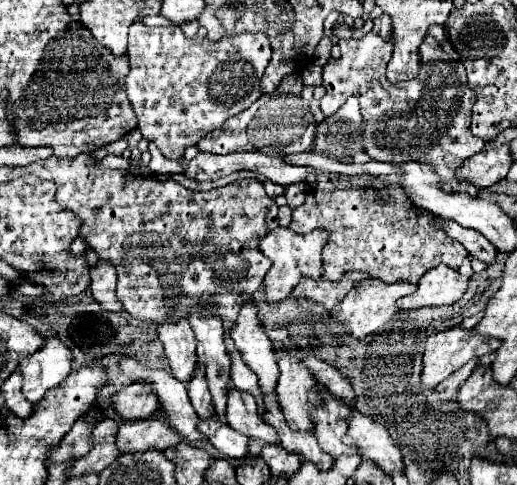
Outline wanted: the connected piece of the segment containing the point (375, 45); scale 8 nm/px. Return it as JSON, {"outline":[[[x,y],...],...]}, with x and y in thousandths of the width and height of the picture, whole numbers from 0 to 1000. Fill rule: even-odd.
{"outline":[[[712,66],[696,82],[658,82],[654,95],[662,115],[654,124],[634,124],[623,144],[623,173],[631,181],[631,198],[619,206],[623,231],[642,239],[673,198],[689,198],[704,252],[704,309],[720,330],[754,338],[809,330],[832,338],[878,394],[897,394],[921,408],[925,390],[905,369],[878,363],[897,330],[928,313],[936,301],[936,289],[909,268],[921,194],[909,181],[897,181],[905,177],[897,132],[870,111],[863,111],[859,124],[859,107],[847,91],[847,111],[832,111],[832,140],[812,140],[812,153],[785,173],[754,173],[747,165],[747,132],[758,111],[758,87],[758,78],[739,78],[727,66]],[[778,177],[828,181],[809,181],[805,198],[785,206],[778,202]]]}

